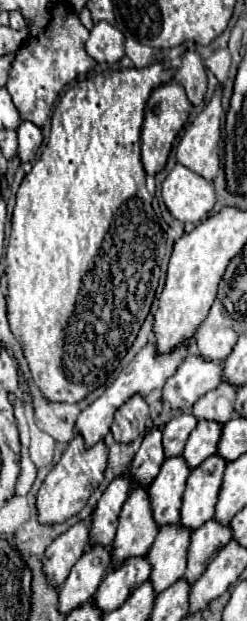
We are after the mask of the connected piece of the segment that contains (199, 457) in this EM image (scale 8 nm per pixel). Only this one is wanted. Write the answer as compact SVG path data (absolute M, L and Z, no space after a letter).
M199 422L197 428L191 432L183 450L183 460L187 462L187 466L195 470L209 456L213 456L219 438L221 438L221 426L217 426L217 422Z

